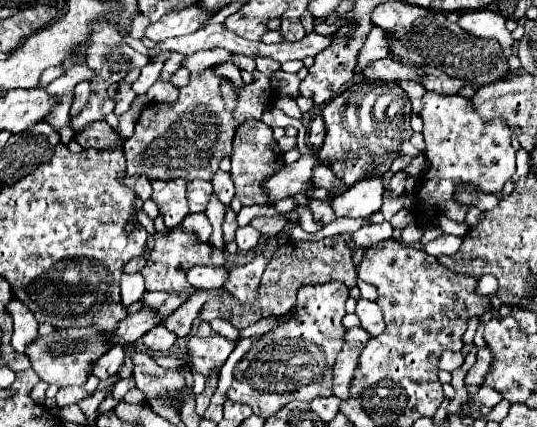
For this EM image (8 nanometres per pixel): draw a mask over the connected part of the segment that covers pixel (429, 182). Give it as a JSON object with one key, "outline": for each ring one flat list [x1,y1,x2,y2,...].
{"outline":[[425,93,421,117,425,121,423,137,427,151,433,151,431,169,425,173,421,181,421,189,417,191,417,199,423,207,437,209,449,219,463,223,465,221,465,205,453,201,453,193,457,185,471,183,479,191,501,191,505,181,515,173,515,149,511,145,511,129,501,125,501,121,493,121,485,125,477,113,471,109,471,101,459,95,439,95]]}

